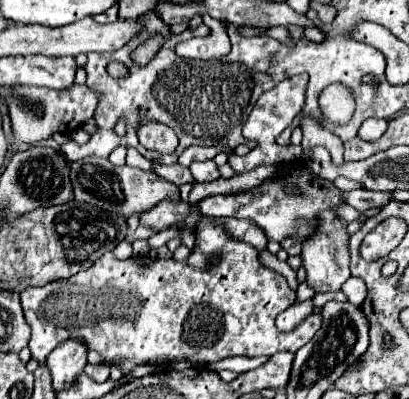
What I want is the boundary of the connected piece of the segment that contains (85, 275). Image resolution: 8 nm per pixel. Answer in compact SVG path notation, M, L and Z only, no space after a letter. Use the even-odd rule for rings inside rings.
M203 216L197 226L197 240L191 256L187 260L161 260L151 256L133 256L127 260L117 260L113 252L105 252L89 270L71 276L69 280L57 280L41 288L25 288L21 292L21 306L25 320L31 326L31 354L35 360L45 364L47 354L67 338L79 338L87 342L89 362L121 364L133 370L143 362L219 362L231 356L273 356L277 352L297 352L305 346L315 332L321 328L321 316L305 318L297 330L281 332L275 326L277 314L289 308L295 300L295 292L289 288L287 280L263 266L259 260L259 250L251 244L229 240L221 232L217 218ZM221 254L217 266L209 266L209 256Z

